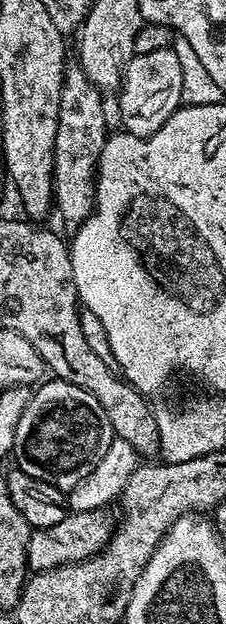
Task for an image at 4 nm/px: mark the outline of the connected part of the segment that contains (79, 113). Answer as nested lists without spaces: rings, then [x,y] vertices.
[[[71,63],[66,66],[63,88],[59,99],[59,119],[56,121],[56,143],[53,152],[53,179],[54,179],[54,204],[56,212],[61,213],[61,221],[65,227],[64,232],[72,235],[93,213],[96,201],[96,174],[99,155],[109,136],[107,130],[107,117],[103,105],[102,90],[87,79],[86,73],[80,64]]]

